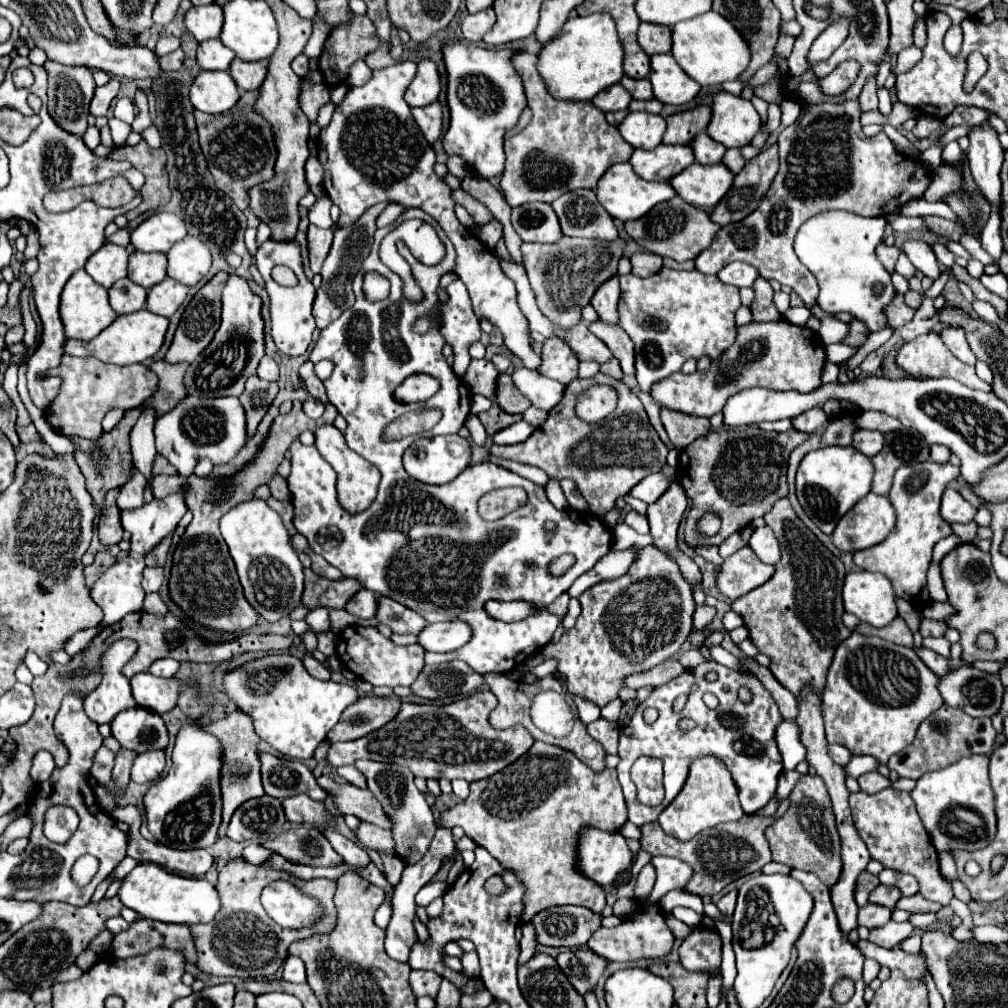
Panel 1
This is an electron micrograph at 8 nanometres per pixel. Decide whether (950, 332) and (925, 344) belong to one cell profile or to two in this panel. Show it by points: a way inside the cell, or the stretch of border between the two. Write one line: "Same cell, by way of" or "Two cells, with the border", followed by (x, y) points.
Two cells, with the border (939, 331), (944, 345), (954, 354), (954, 357), (963, 361), (966, 365), (975, 366)

